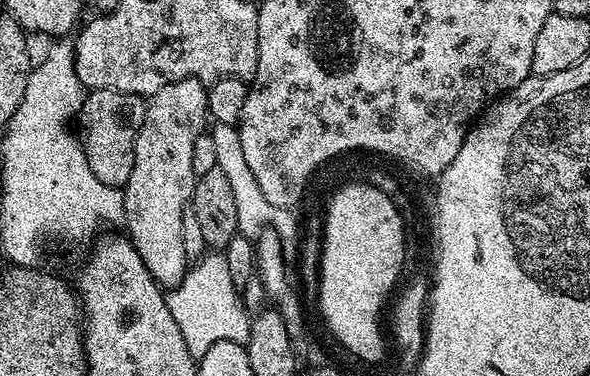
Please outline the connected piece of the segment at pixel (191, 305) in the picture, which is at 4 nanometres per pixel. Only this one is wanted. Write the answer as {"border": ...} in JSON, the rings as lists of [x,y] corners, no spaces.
{"border":[[[218,251],[207,253],[207,257],[200,258],[195,265],[193,262],[187,268],[184,279],[177,287],[166,293],[168,311],[172,311],[172,319],[176,319],[176,327],[180,327],[184,343],[188,343],[188,351],[196,359],[216,343],[231,341],[245,345],[252,320],[251,314],[246,314],[248,309],[243,294],[234,284],[225,256]]]}

